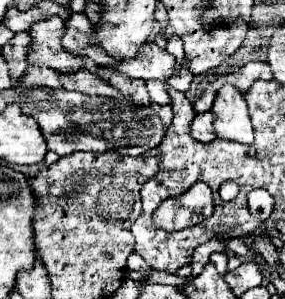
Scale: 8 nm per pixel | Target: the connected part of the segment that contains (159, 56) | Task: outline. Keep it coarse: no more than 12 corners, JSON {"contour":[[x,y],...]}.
{"contour":[[155,41],[115,71],[145,81],[167,81],[175,57]]}

